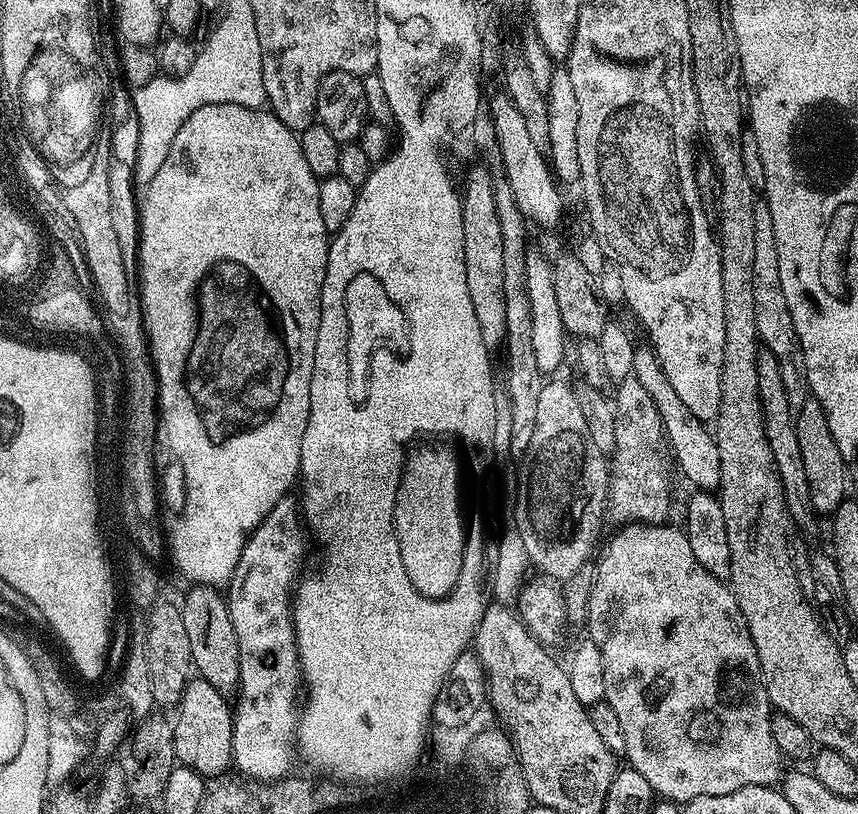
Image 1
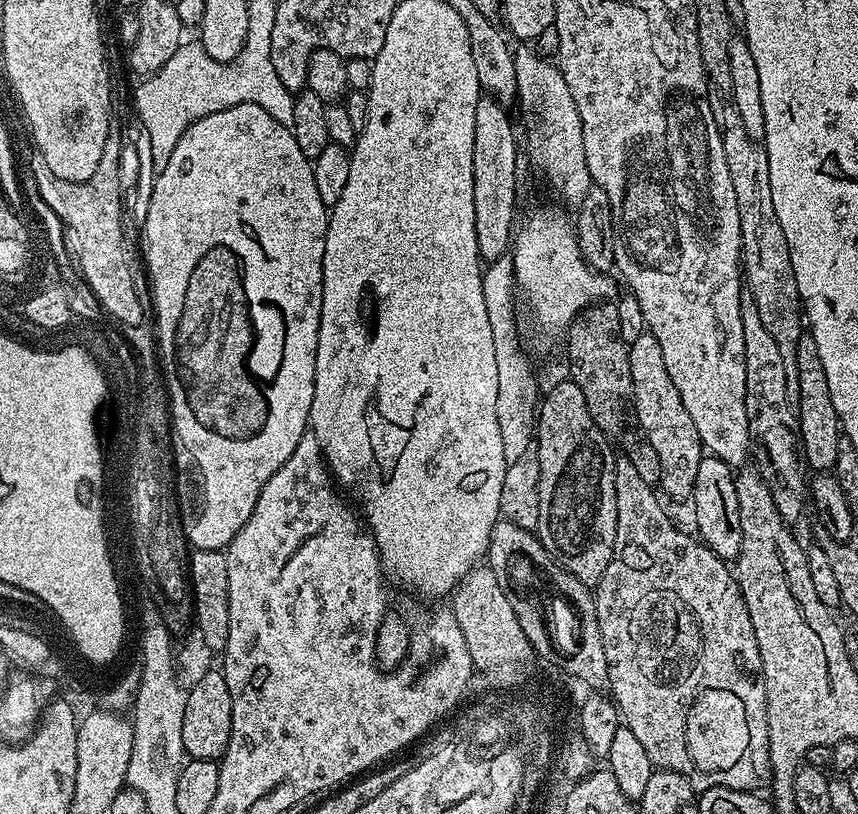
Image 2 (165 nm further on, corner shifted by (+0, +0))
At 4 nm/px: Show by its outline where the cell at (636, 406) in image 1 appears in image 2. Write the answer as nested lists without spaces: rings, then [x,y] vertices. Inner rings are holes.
[[[646,330],[642,334],[642,338],[638,338],[634,343],[628,345],[628,357],[630,358],[630,378],[632,379],[630,404],[631,407],[636,407],[636,420],[640,423],[645,438],[648,439],[647,447],[658,453],[659,487],[662,492],[664,488],[663,495],[665,497],[668,495],[672,500],[687,501],[694,490],[694,478],[698,478],[698,462],[703,460],[706,455],[698,438],[698,430],[690,418],[690,413],[686,410],[686,406],[682,406],[682,397],[678,394],[678,389],[675,388],[670,373],[666,371],[666,362],[662,358],[662,346],[658,346],[658,338],[654,338],[652,333]]]

